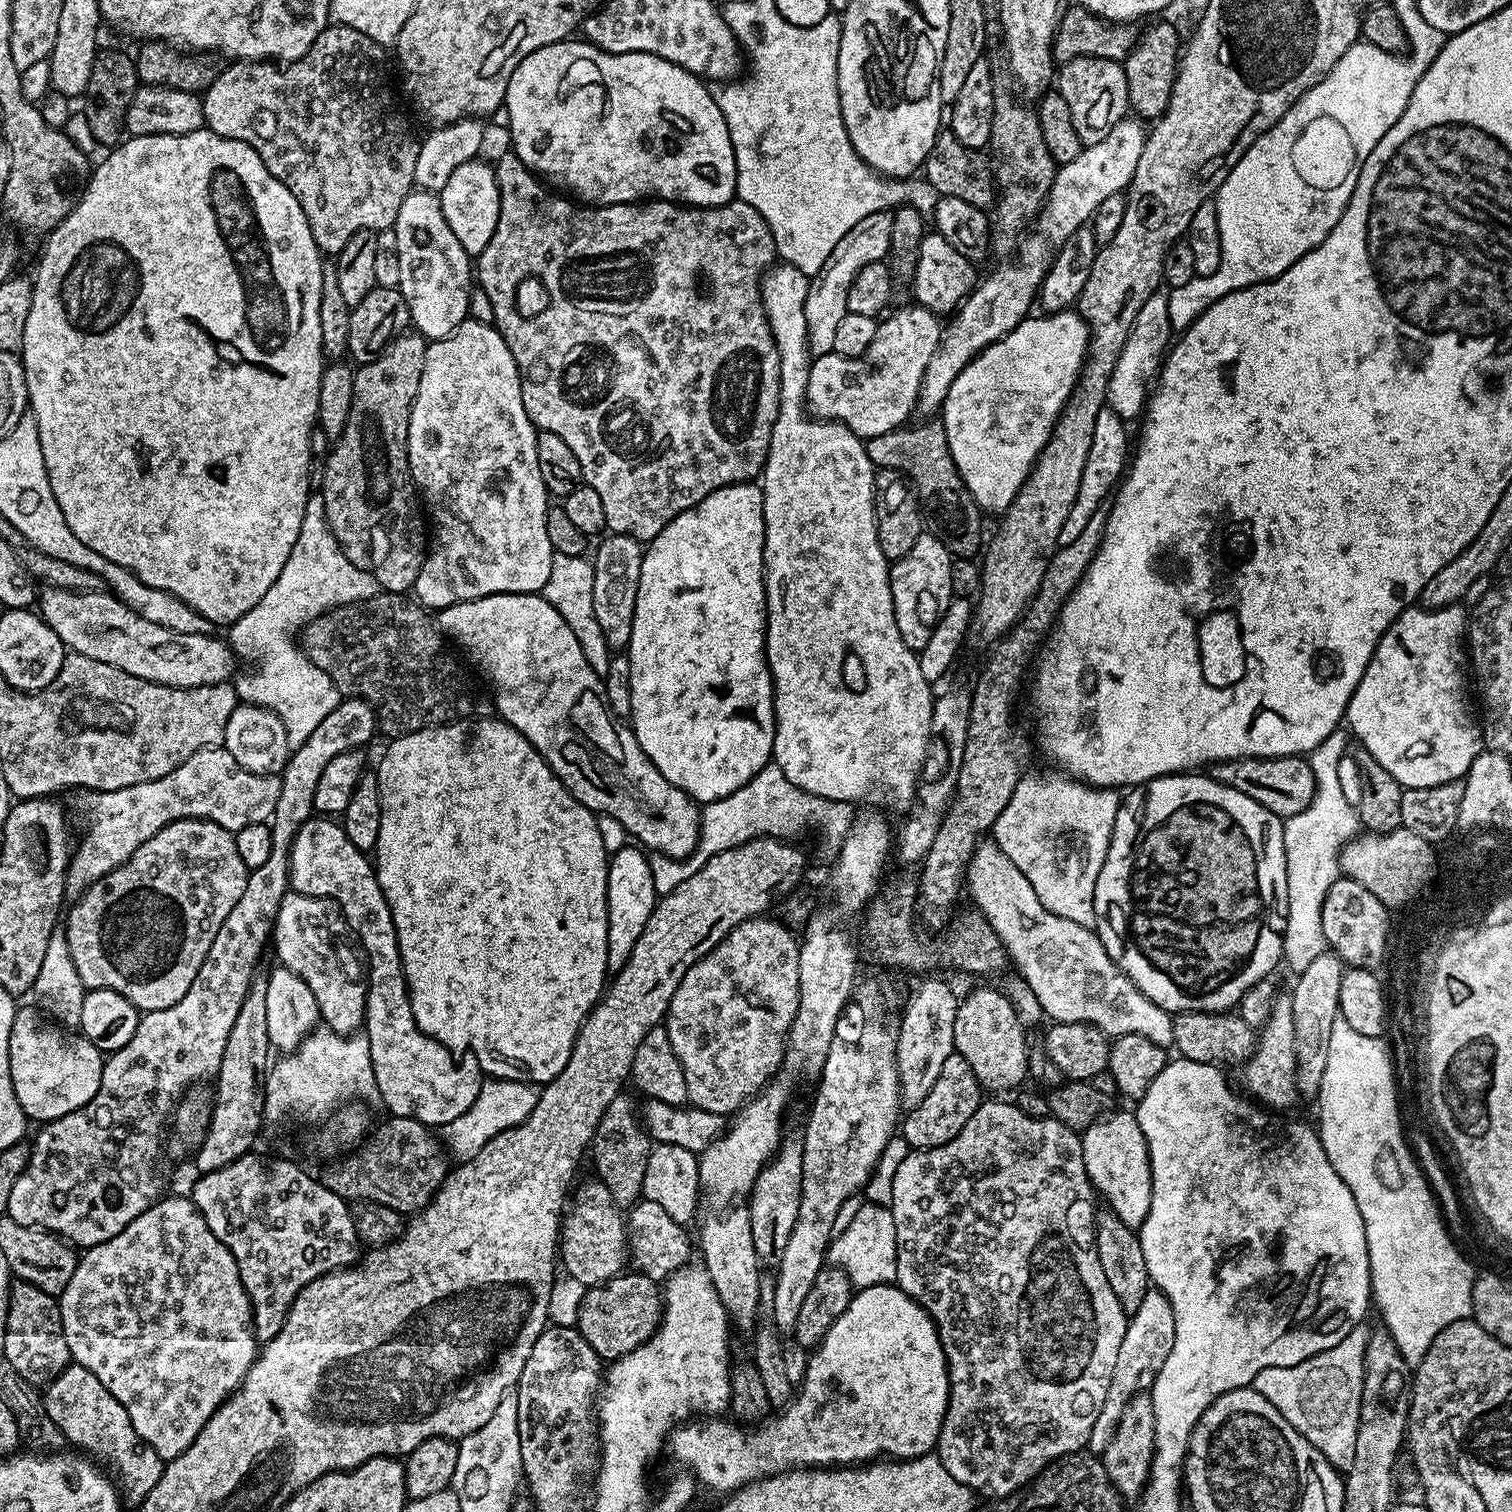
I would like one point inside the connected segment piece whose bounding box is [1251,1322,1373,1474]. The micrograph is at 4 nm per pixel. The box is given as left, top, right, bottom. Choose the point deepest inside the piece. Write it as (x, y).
(1321, 1397)

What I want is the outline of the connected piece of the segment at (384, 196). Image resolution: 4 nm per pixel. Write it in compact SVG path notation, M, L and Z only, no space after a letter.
M333 23L318 34L318 38L310 46L310 50L300 60L277 66L272 62L232 62L217 76L215 82L202 93L204 106L204 123L209 132L225 136L227 140L237 140L248 144L262 158L266 170L298 198L298 206L302 206L302 214L306 214L306 222L310 222L310 234L314 234L314 242L320 247L321 253L335 254L358 234L358 230L370 230L380 233L384 229L391 229L398 218L398 210L408 193L413 191L416 179L414 178L414 165L418 163L418 150L420 140L418 136L408 129L402 113L396 109L396 100L388 89L388 76L384 73L384 52L381 45L376 44L366 34L358 34L358 30L348 28L345 24Z

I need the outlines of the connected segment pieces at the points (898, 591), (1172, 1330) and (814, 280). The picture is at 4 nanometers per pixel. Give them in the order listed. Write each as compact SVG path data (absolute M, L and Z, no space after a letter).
M922 534L914 546L910 546L910 554L891 565L888 581L894 602L894 618L898 630L902 634L902 642L919 654L930 642L930 634L934 634L936 624L944 617L948 603L953 600L951 590L951 564L953 553L946 545L931 534Z
M1150 1290L1146 1298L1142 1300L1142 1306L1138 1306L1136 1312L1131 1313L1128 1321L1128 1329L1122 1338L1122 1346L1118 1346L1118 1362L1114 1362L1114 1374L1110 1378L1110 1390L1106 1390L1106 1402L1102 1402L1102 1410L1090 1430L1090 1438L1086 1445L1087 1451L1092 1454L1103 1453L1105 1447L1114 1438L1114 1430L1126 1410L1126 1406L1138 1395L1147 1393L1152 1384L1158 1378L1158 1370L1162 1370L1162 1362L1170 1358L1170 1350L1174 1346L1176 1337L1176 1322L1174 1320L1174 1310L1170 1302L1165 1298L1163 1292Z
M878 211L859 219L853 227L834 246L830 258L823 264L822 270L809 279L807 296L804 304L804 316L807 324L808 349L813 357L833 353L835 331L848 313L849 288L854 278L868 264L885 261L891 249L893 211Z

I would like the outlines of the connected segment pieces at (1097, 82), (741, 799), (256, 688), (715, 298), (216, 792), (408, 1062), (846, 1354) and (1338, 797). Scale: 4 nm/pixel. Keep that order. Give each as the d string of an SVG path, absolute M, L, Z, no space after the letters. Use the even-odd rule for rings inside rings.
M1086 56L1061 63L1058 68L1058 90L1070 106L1074 130L1078 130L1078 138L1085 146L1102 142L1102 138L1106 138L1106 134L1110 134L1110 130L1114 130L1114 126L1118 126L1118 122L1130 112L1126 74L1119 60Z
M770 762L734 794L703 807L700 842L692 856L683 861L674 861L672 857L660 853L653 853L649 857L656 893L660 896L668 895L686 879L700 872L712 856L754 839L792 840L807 828L817 828L825 850L831 854L839 853L854 825L852 808L853 805L847 800L827 800L794 786L782 773L782 768Z
M319 494L309 495L306 514L302 514L302 530L298 530L298 542L294 542L294 550L290 550L290 558L286 558L282 574L278 574L274 586L262 594L262 602L246 610L246 614L237 618L226 633L233 653L241 661L256 660L256 668L249 672L241 671L235 677L237 697L245 704L260 705L278 714L287 728L289 749L302 746L321 717L318 712L302 713L296 697L303 694L304 688L328 684L328 675L306 658L297 637L311 620L331 608L362 602L379 591L381 586L374 574L354 566L354 562L346 558L342 546L338 546L338 538L334 538L328 525L324 499Z
M507 151L494 160L500 199L498 222L494 226L494 234L486 250L482 250L475 261L475 279L478 281L478 287L490 298L495 327L499 328L505 342L510 346L510 354L514 354L514 362L520 371L520 389L526 414L539 431L558 434L558 438L562 438L562 442L566 442L566 446L574 450L574 458L578 458L582 466L583 483L598 490L602 498L602 510L606 510L607 531L621 536L632 536L641 542L651 542L678 513L701 504L714 490L724 488L728 484L742 484L759 477L764 461L768 459L774 422L780 413L779 352L776 349L771 326L768 325L764 315L763 305L758 303L758 285L761 283L762 274L768 272L777 259L776 243L770 234L770 226L766 226L762 214L758 214L754 206L742 202L739 198L733 198L718 208L685 206L659 198L652 198L647 202L603 206L585 206L571 199L563 200L562 197L555 196L560 194L549 190L541 183L537 173L522 163L515 151ZM714 390L758 390L756 394L760 394L758 402L754 402L758 406L756 420L742 448L716 438L718 434L714 432L708 414L708 394L714 394ZM620 398L628 398L626 417L628 428L620 428L618 434L640 454L640 468L624 468L624 462L620 462L618 458L618 450L616 454L608 450L604 438L600 436L602 414L608 410L612 402Z
M222 746L203 748L182 766L170 770L162 778L154 778L150 782L138 782L138 786L126 786L122 790L109 792L93 792L84 790L79 793L80 808L84 811L84 837L79 837L75 845L72 859L69 861L67 878L64 881L65 897L70 900L79 899L81 893L94 882L102 879L106 873L114 871L125 864L134 850L142 846L142 842L150 842L158 830L170 826L170 822L179 820L212 820L230 833L238 833L251 824L263 824L271 821L275 814L280 790L280 776L259 776L250 774L250 770L242 770L234 757Z
M311 818L298 830L292 842L288 875L291 891L301 892L307 896L323 898L325 901L336 900L338 907L344 911L343 923L356 931L360 939L359 947L364 947L366 957L366 1010L364 1011L363 1031L370 1042L370 1062L374 1066L374 1082L380 1091L379 1103L385 1104L391 1115L402 1118L414 1118L429 1126L443 1126L454 1122L458 1114L466 1114L480 1093L482 1069L478 1058L471 1054L461 1064L456 1064L452 1052L435 1036L428 1036L416 1024L412 1013L412 1003L408 997L408 984L404 981L404 963L400 960L400 947L394 930L394 918L386 898L382 894L382 886L378 886L378 878L373 861L365 853L350 842L343 827L332 818Z
M872 1282L861 1287L852 1297L852 1301L842 1310L838 1322L830 1326L826 1338L809 1355L806 1366L805 1380L798 1387L791 1404L783 1409L784 1416L769 1419L759 1425L755 1430L739 1426L735 1428L732 1424L720 1420L724 1418L712 1418L708 1425L701 1430L696 1422L688 1422L677 1427L670 1436L670 1448L672 1452L684 1464L689 1464L693 1468L695 1479L701 1485L713 1488L720 1494L731 1494L737 1492L744 1484L749 1484L755 1480L761 1480L767 1476L777 1476L780 1472L789 1471L793 1466L860 1466L865 1462L875 1461L877 1458L891 1458L893 1460L913 1460L919 1456L929 1455L937 1447L942 1430L944 1415L948 1409L948 1363L944 1357L944 1351L940 1345L940 1336L936 1333L936 1324L928 1316L928 1311L924 1309L916 1300L911 1300L899 1286L892 1282Z
M1343 731L1332 732L1319 744L1316 751L1311 753L1310 763L1316 772L1316 796L1312 799L1312 805L1302 814L1289 816L1284 820L1284 853L1286 854L1286 874L1288 875L1288 921L1284 931L1284 955L1283 959L1296 974L1304 972L1314 958L1325 955L1326 941L1324 939L1324 926L1322 924L1322 910L1324 899L1335 880L1341 879L1340 853L1342 849L1357 835L1358 812L1348 801L1344 788L1340 785L1340 755L1347 746L1349 737L1343 736Z

